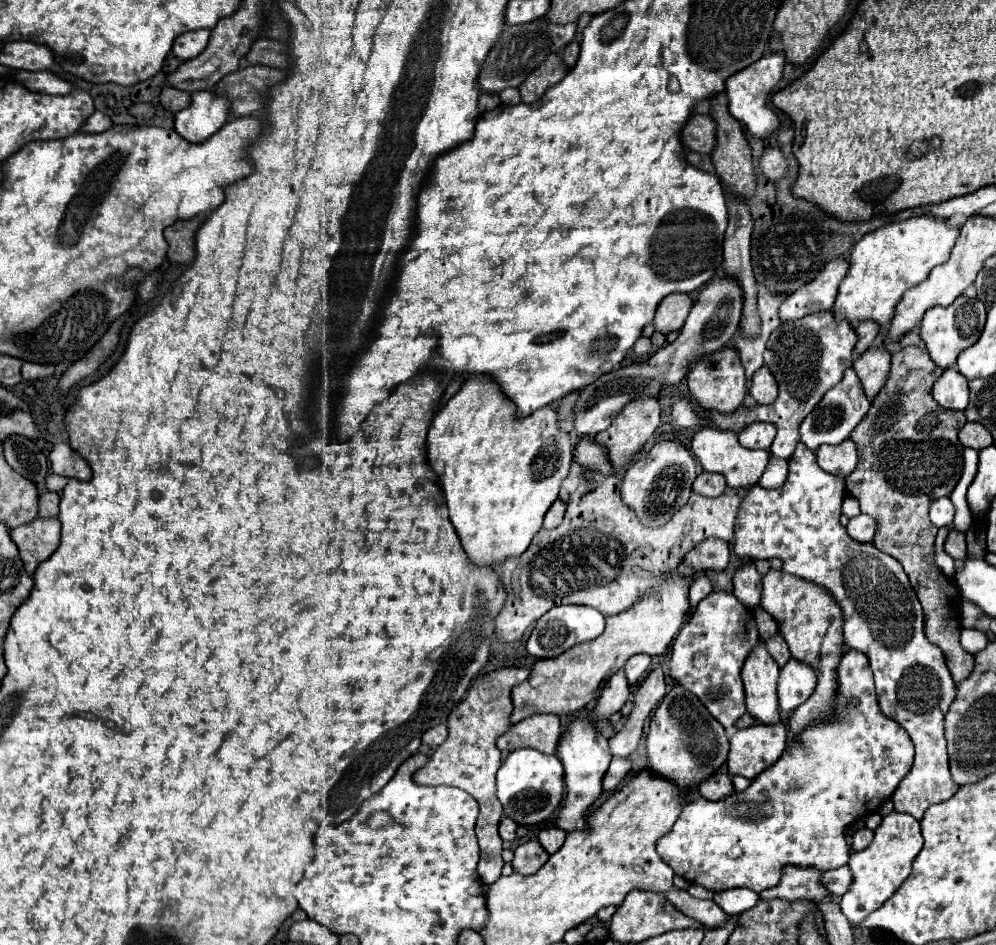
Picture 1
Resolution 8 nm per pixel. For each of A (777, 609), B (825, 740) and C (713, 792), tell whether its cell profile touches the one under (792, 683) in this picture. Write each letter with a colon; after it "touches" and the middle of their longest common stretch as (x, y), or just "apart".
A: touches (815, 675)
B: apart
C: apart

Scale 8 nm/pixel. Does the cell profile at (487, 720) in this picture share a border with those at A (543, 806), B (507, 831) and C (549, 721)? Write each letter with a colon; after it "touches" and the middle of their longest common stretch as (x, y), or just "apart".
A: touches (496, 787)
B: touches (498, 829)
C: touches (497, 738)

